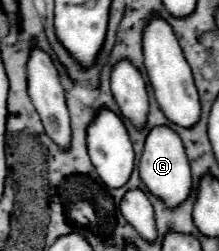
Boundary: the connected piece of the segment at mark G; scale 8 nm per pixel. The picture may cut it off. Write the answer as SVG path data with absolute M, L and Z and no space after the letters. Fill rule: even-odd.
M169 126L151 128L151 132L145 138L145 148L139 160L139 174L145 186L149 188L149 192L159 196L169 208L175 208L189 196L191 168L189 168L189 160L185 158L183 142L175 130L171 130Z

